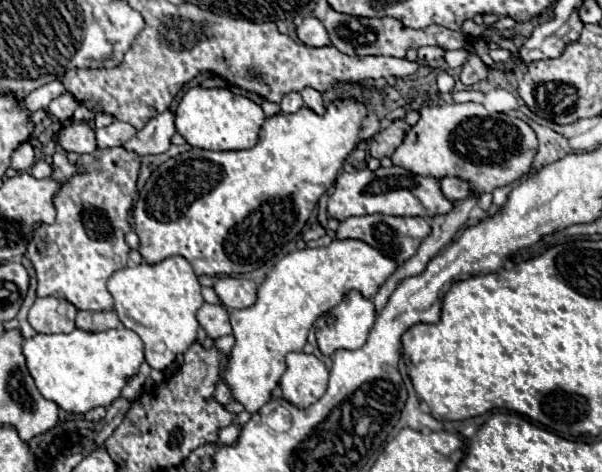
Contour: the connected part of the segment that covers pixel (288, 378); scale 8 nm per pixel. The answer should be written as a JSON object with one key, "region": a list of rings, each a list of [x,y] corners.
{"region":[[[289,352],[287,370],[281,378],[283,398],[293,402],[299,408],[311,406],[327,390],[329,370],[315,354]]]}

